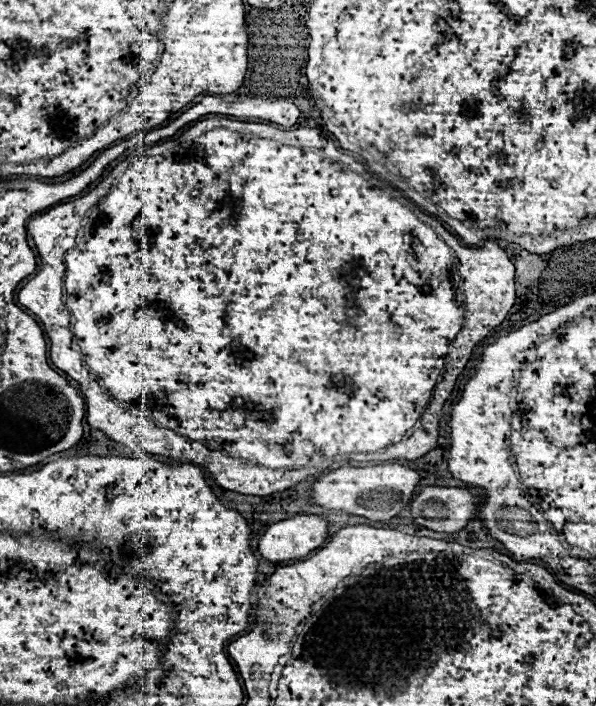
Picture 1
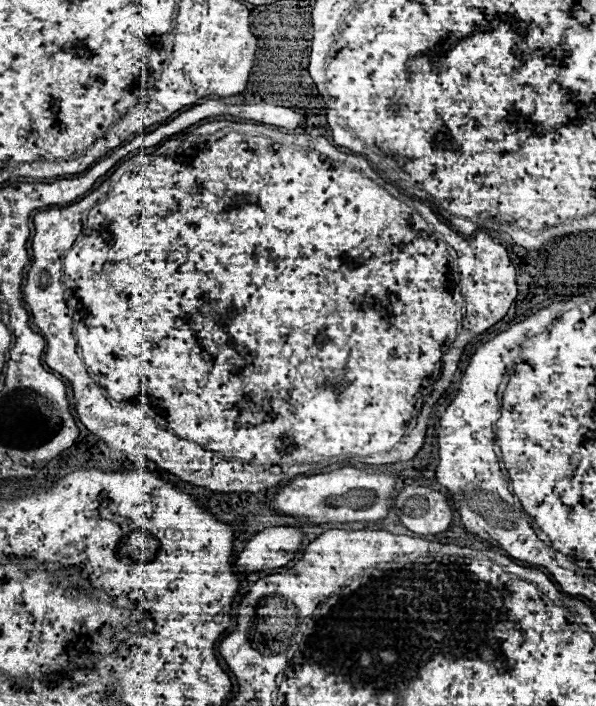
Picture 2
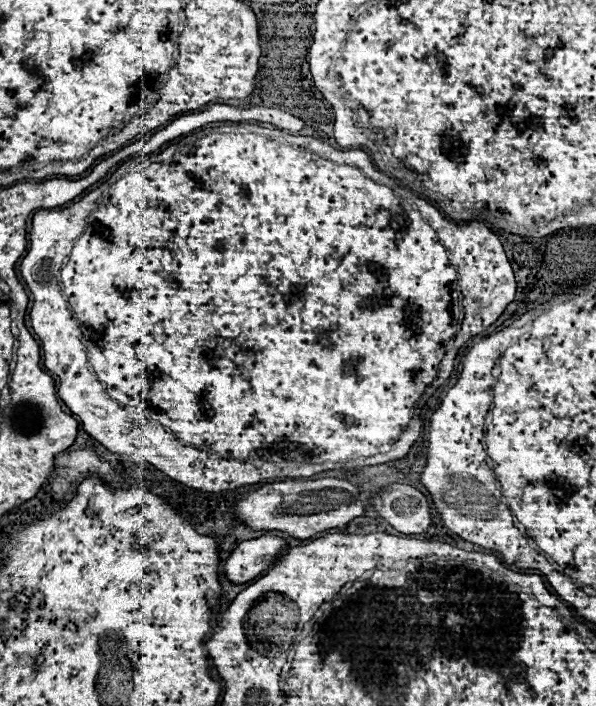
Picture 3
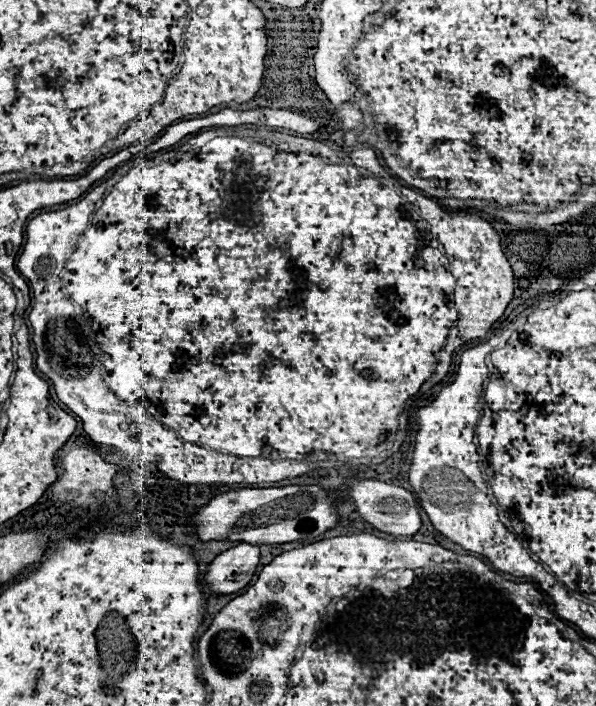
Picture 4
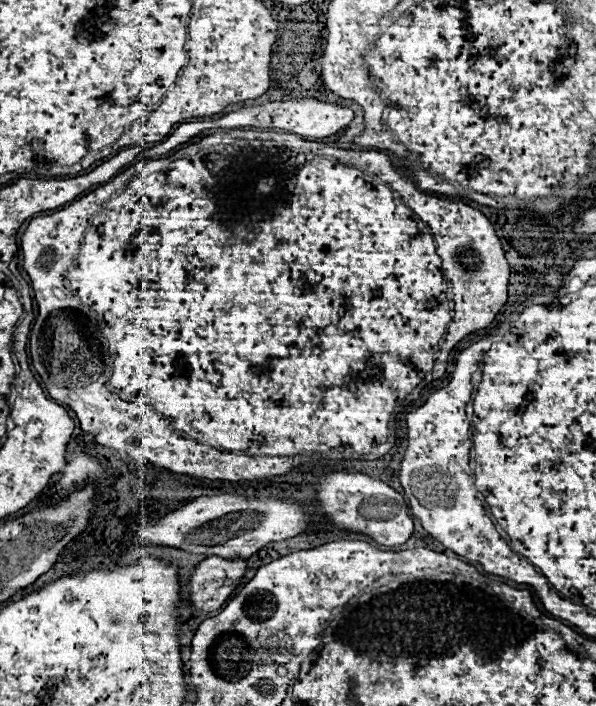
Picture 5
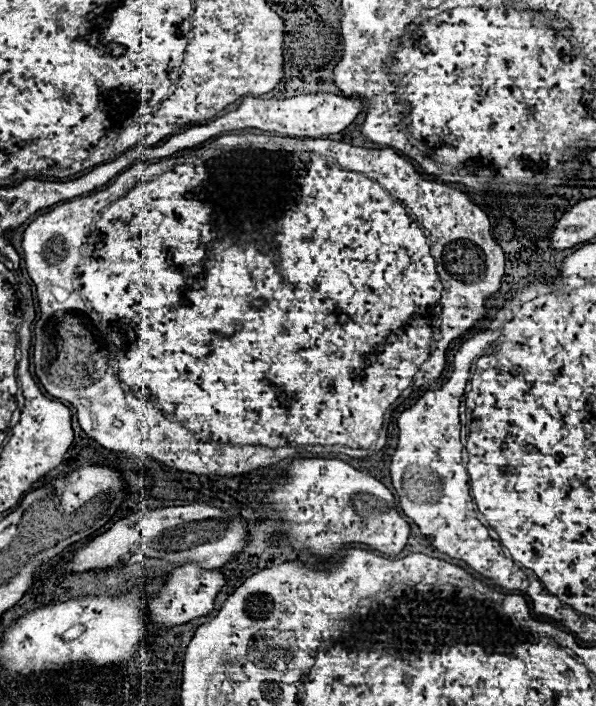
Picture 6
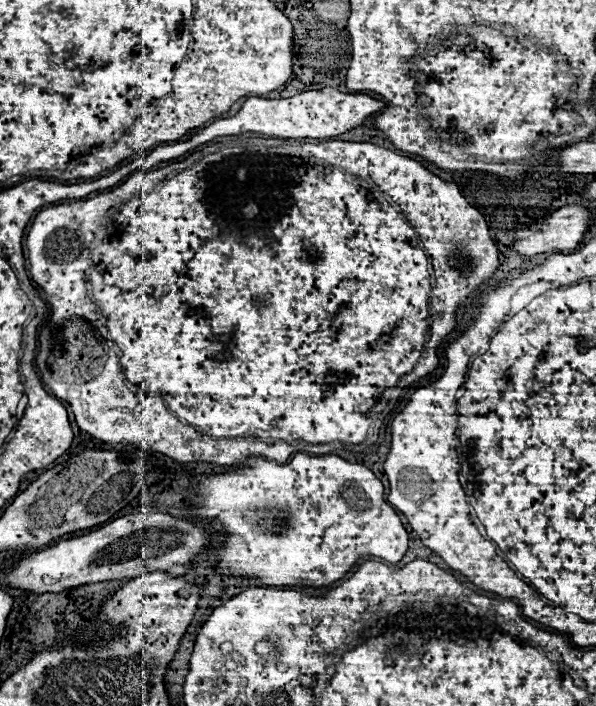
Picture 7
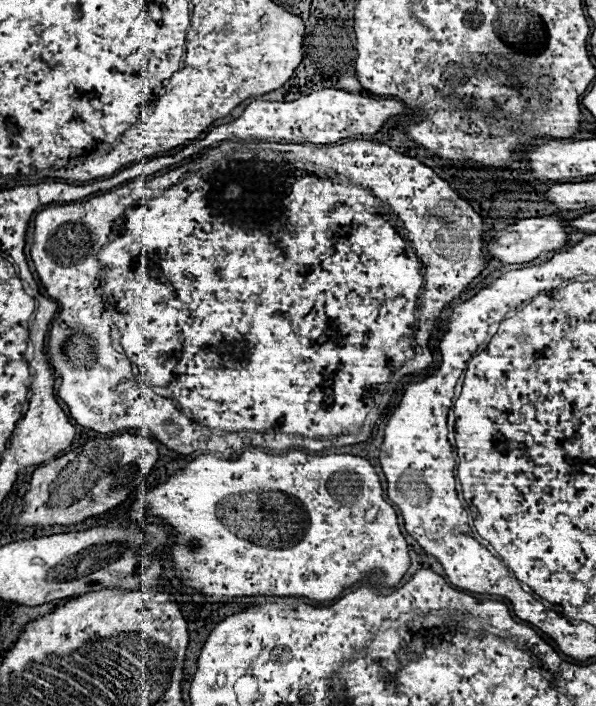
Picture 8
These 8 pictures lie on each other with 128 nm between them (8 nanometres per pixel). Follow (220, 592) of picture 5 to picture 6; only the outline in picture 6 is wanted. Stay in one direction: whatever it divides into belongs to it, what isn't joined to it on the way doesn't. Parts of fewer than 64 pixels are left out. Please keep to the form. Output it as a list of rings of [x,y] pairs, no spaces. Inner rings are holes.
[[[198,564],[180,566],[170,572],[164,588],[148,600],[150,620],[158,626],[158,630],[168,630],[176,624],[186,624],[198,616],[210,614],[214,610],[214,600],[224,584],[226,584],[226,576],[218,568],[204,570]]]

